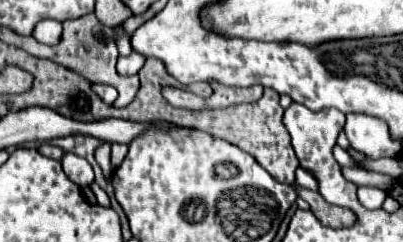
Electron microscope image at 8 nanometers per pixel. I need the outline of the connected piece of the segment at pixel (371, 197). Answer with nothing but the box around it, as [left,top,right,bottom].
[358,188,386,210]

